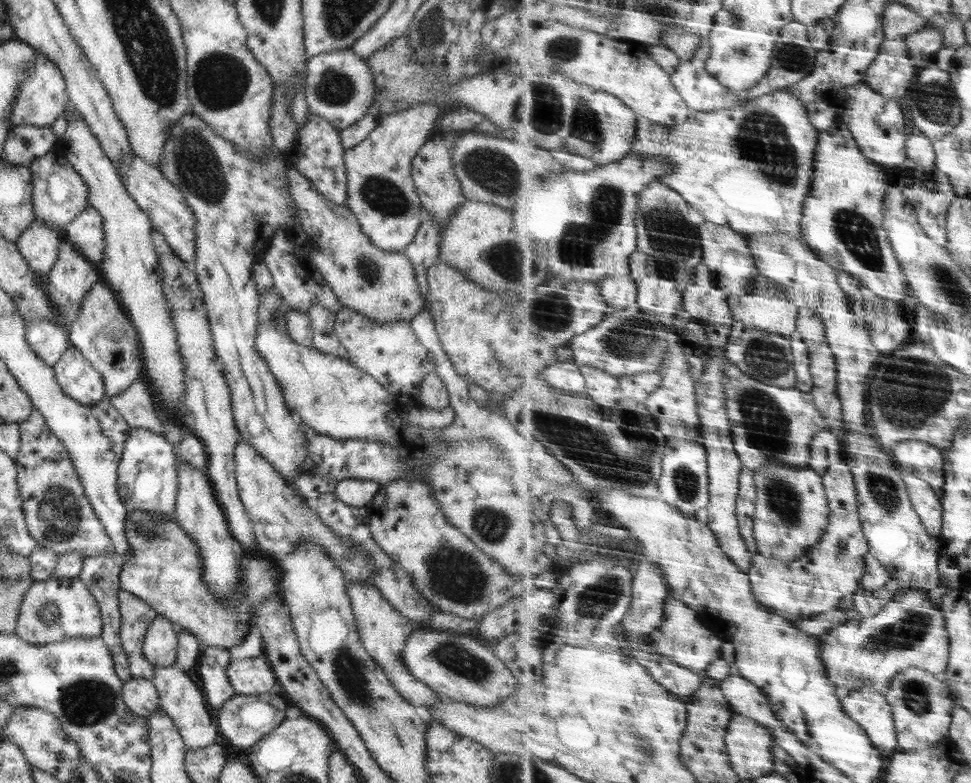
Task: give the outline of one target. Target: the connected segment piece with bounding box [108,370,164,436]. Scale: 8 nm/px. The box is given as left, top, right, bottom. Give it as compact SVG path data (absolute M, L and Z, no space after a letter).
M142 370L138 379L124 393L109 398L108 402L122 415L131 430L148 429L164 436L164 428L153 405L153 396L150 383Z

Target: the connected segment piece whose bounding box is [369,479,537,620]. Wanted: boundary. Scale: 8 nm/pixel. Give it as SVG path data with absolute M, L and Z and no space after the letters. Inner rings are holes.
M396 479L388 486L379 488L369 505L372 517L369 527L373 539L394 562L398 562L412 579L413 586L437 610L462 618L479 619L512 597L524 595L526 590L534 594L536 586L520 582L520 576L508 574L501 564L482 552L460 529L452 526L442 516L433 490L424 481L418 479Z

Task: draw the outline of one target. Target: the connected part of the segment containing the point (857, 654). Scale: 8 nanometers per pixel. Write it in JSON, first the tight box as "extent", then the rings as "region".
{"extent":[822,588,950,698],"region":[[[903,588],[898,597],[887,604],[884,611],[874,618],[848,621],[838,628],[833,628],[823,635],[822,656],[827,664],[831,681],[837,686],[840,698],[846,698],[853,692],[858,692],[860,686],[873,686],[886,693],[893,684],[895,677],[912,667],[924,668],[934,674],[944,674],[950,664],[950,640],[947,629],[947,616],[942,609],[942,603],[930,601],[929,591],[920,588]]]}

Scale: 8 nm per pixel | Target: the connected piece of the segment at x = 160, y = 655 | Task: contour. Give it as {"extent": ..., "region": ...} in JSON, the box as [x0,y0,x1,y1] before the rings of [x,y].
{"extent":[144,615,178,666],"region":[[[158,615],[148,627],[144,637],[144,656],[158,666],[175,665],[176,651],[178,648],[177,630],[166,617]]]}

